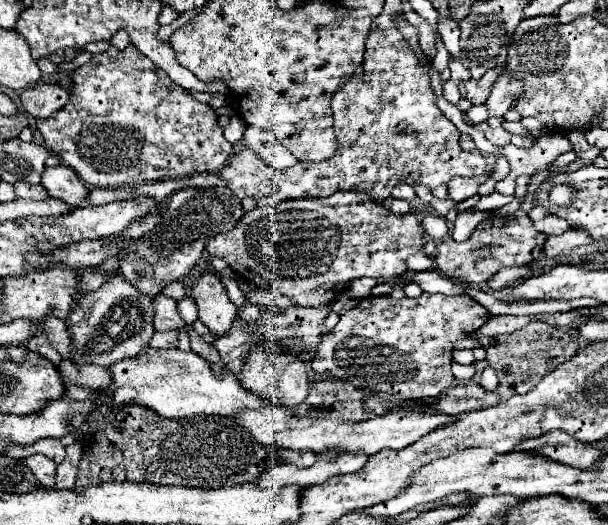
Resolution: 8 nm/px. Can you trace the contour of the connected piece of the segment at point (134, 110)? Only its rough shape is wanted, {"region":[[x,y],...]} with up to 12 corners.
{"region":[[132,44],[72,72],[36,120],[92,186],[196,172],[232,154],[214,110]]}

